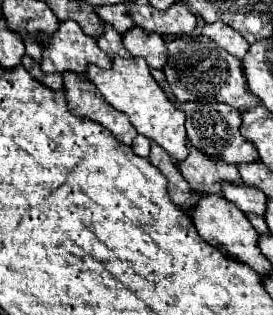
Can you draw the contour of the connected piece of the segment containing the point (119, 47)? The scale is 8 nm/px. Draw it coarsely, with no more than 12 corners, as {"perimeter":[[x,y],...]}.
{"perimeter":[[106,23],[98,37],[100,49],[110,57],[132,57],[122,45],[122,35]]}

